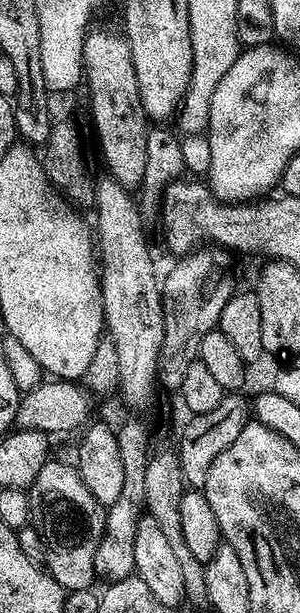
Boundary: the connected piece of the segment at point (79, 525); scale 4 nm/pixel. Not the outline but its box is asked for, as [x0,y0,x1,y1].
[29,460,106,590]

